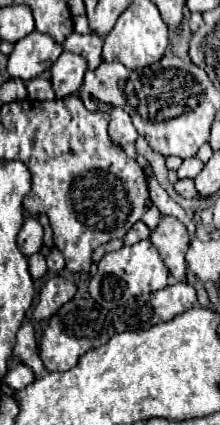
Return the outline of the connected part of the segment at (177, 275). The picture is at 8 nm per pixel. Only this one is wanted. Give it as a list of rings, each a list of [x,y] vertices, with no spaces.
[[[162,215],[158,229],[154,229],[150,233],[150,241],[158,249],[160,257],[164,259],[170,275],[176,281],[184,283],[186,281],[184,255],[186,255],[188,245],[190,245],[190,235],[188,235],[186,227],[178,219]]]

